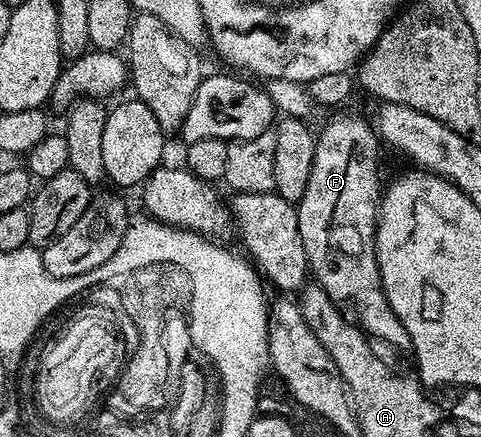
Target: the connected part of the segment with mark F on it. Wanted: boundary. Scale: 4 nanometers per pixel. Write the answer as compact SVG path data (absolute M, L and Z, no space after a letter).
M333 119L326 125L317 135L317 144L315 145L315 161L311 161L311 178L307 181L307 190L303 193L303 197L295 204L297 209L297 220L299 221L299 237L303 237L303 249L307 253L307 261L309 269L316 286L321 287L333 299L333 301L342 308L353 310L352 318L358 327L368 336L370 340L378 339L381 343L390 343L393 347L409 347L409 334L407 329L403 329L403 321L399 321L399 317L395 317L395 309L391 309L391 305L385 296L385 290L381 284L379 277L379 265L375 257L375 237L377 236L377 221L381 209L381 197L383 194L383 183L377 180L377 147L379 148L379 136L372 126L369 127L365 123L360 123L357 119Z

